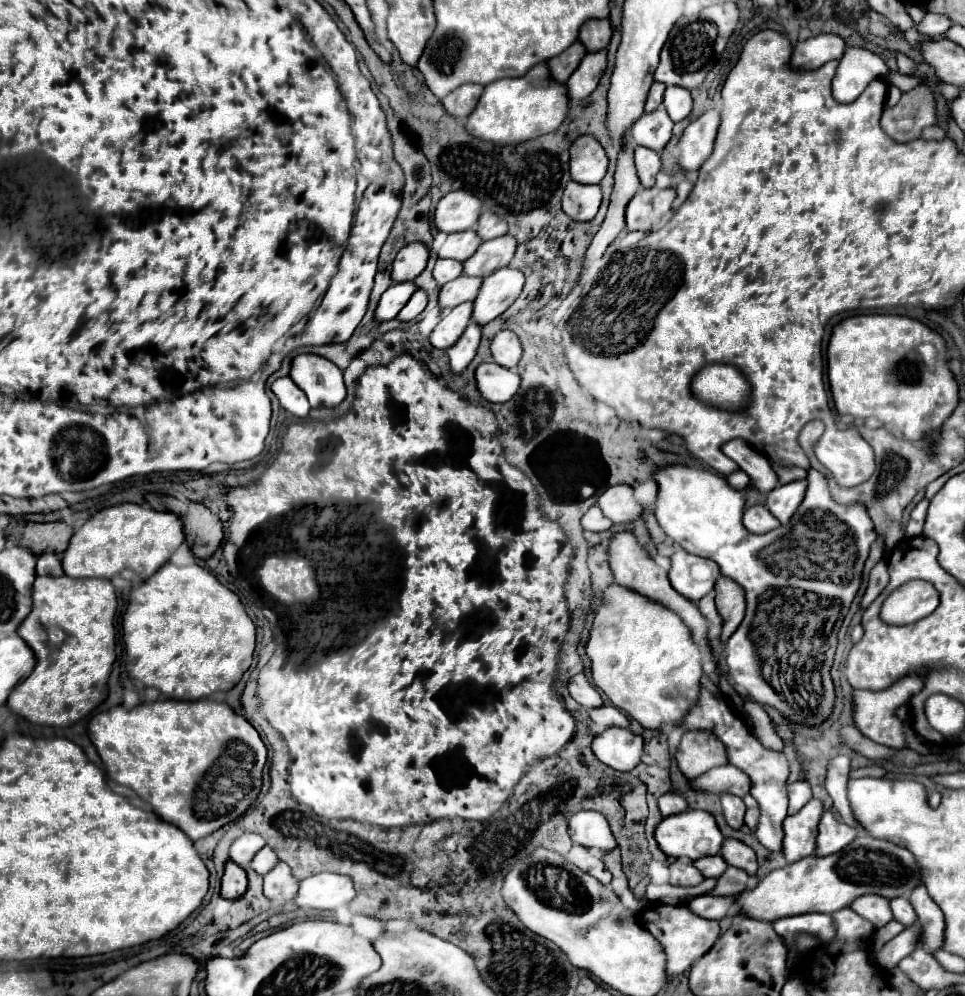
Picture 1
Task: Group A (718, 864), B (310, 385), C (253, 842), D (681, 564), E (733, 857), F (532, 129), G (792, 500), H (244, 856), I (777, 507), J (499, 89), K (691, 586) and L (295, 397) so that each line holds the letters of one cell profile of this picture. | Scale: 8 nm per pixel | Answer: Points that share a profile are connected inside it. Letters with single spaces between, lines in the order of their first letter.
A
B
C H
D K
E
F J
G I
L

